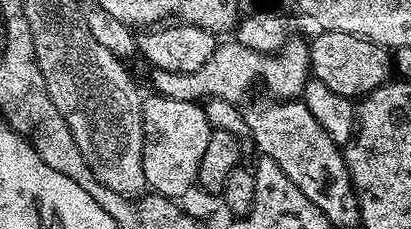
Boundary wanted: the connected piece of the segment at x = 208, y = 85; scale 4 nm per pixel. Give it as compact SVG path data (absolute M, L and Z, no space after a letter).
M289 38L280 48L279 52L273 54L260 53L256 50L252 50L244 44L240 43L236 39L231 39L224 43L219 42L208 57L206 63L198 69L198 71L184 73L184 72L170 72L162 71L161 69L151 70L151 81L155 89L153 89L159 96L168 97L170 99L179 99L182 102L194 101L212 98L226 99L228 102L234 102L239 104L243 102L243 98L249 93L250 89L254 85L262 84L271 98L277 100L295 100L299 98L304 91L304 85L309 80L311 65L309 63L309 51L310 47L306 41L300 39Z

